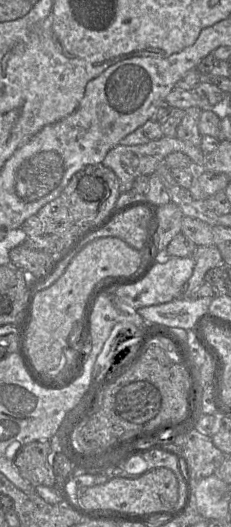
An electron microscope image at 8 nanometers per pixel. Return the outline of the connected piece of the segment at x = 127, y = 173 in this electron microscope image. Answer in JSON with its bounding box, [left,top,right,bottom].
[102,135,205,193]

